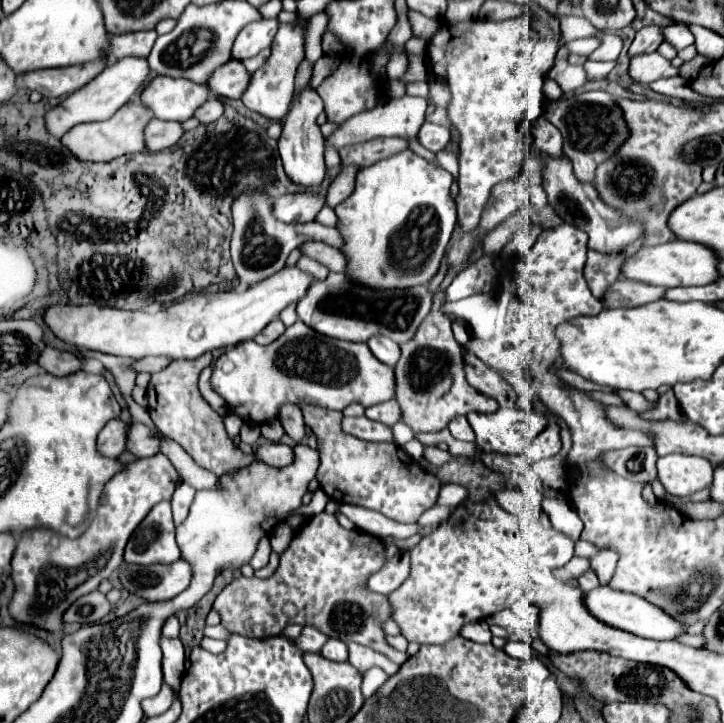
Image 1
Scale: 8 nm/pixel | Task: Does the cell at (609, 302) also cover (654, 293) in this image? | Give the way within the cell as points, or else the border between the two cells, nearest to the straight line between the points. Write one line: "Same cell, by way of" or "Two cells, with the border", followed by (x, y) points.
Same cell, by way of (631, 303)

